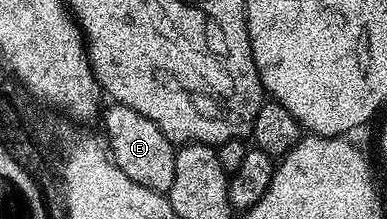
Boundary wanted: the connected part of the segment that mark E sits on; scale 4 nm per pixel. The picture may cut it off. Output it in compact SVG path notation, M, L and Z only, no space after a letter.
M111 103L102 112L103 131L107 134L105 147L111 162L129 177L129 181L137 181L137 185L145 185L145 189L153 189L160 193L170 192L173 185L173 169L175 168L176 144L149 121L149 117L141 117L137 109L129 109L120 103Z

